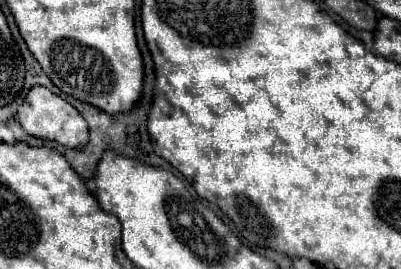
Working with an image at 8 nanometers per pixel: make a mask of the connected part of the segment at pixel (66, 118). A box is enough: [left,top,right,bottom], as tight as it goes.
[18,86,88,150]

